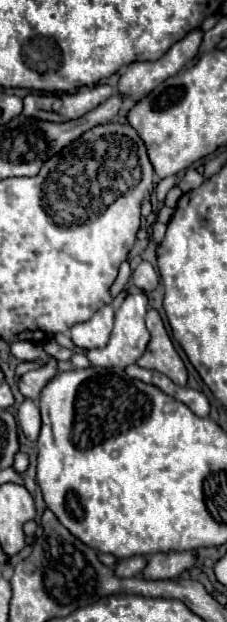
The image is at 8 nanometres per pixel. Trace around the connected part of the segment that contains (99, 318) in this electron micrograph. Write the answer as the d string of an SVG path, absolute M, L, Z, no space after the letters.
M106 305L98 309L90 321L78 323L70 329L72 341L74 345L86 351L96 349L96 347L106 347L112 333L112 325L114 325L114 309Z

